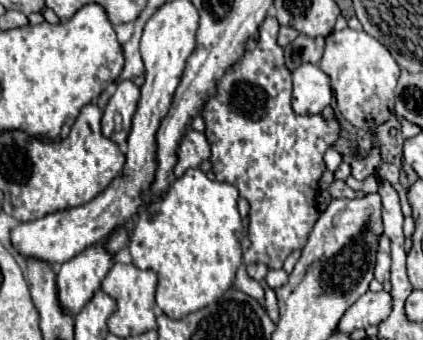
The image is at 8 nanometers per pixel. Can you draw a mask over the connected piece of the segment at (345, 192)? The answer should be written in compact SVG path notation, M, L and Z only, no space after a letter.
M334 180L328 188L329 193L333 198L360 198L365 196L366 193L363 191L354 191L347 186L345 181Z

